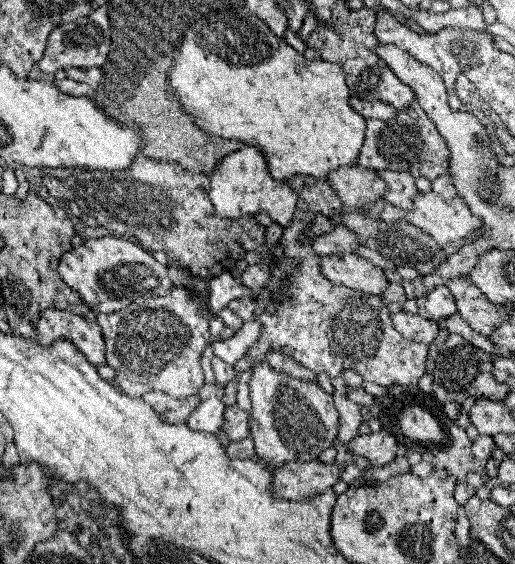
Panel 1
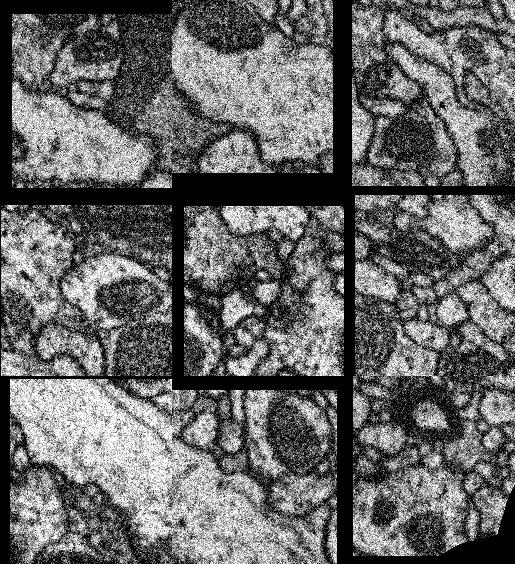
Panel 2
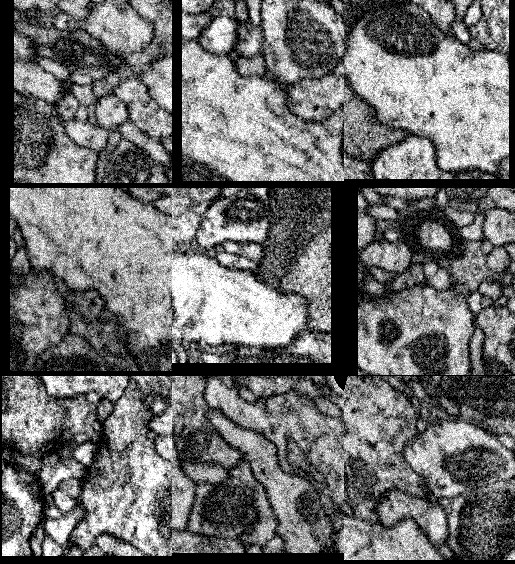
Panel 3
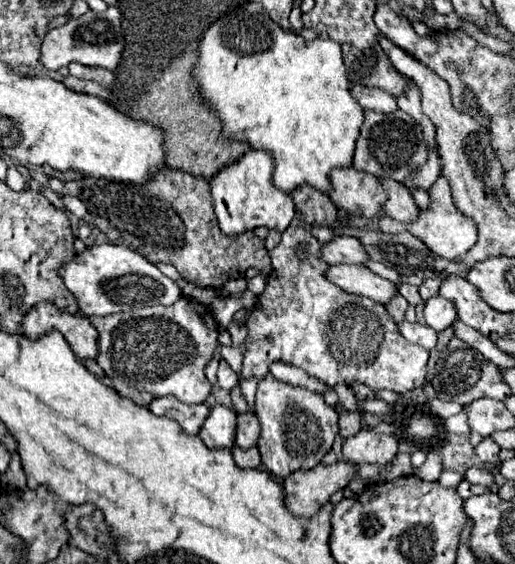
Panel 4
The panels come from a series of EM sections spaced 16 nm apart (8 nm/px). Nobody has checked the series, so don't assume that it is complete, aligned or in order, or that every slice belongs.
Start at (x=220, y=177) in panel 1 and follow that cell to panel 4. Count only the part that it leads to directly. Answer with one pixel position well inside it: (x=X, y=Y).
(x=246, y=195)

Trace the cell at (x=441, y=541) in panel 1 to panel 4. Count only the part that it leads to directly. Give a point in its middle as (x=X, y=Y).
(x=407, y=530)

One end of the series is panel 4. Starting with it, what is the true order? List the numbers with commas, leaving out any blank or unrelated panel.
4, 3, 2, 1

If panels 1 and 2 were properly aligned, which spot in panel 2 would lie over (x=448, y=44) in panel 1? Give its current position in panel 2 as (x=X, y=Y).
(x=456, y=42)

